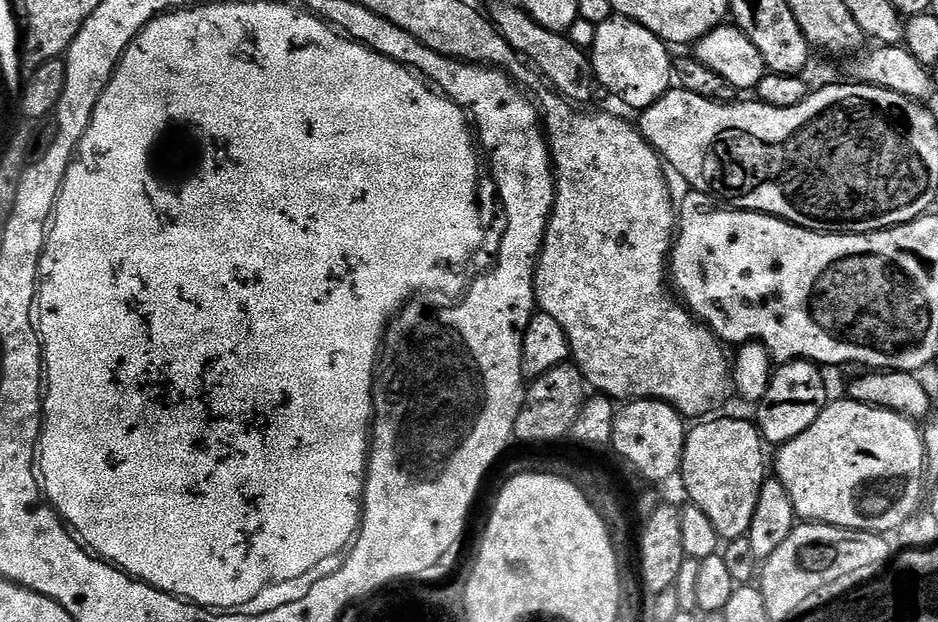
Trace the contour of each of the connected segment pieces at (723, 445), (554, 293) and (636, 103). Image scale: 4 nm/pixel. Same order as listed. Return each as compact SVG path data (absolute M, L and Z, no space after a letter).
M705 419L697 428L689 427L684 437L684 453L678 473L684 479L691 503L718 530L721 541L747 536L754 510L758 506L760 487L764 485L764 451L766 445L759 428L748 420Z
M551 94L544 100L544 104L548 107L548 116L546 120L546 139L549 149L552 153L552 166L556 173L556 201L552 207L552 217L548 220L548 229L544 235L544 247L540 249L540 258L536 261L536 303L539 311L550 314L550 318L554 318L558 322L558 326L562 326L562 330L568 336L568 347L570 349L571 359L575 365L580 368L581 374L584 376L585 381L589 385L592 384L597 393L612 397L616 402L631 402L634 400L665 400L668 404L672 405L681 416L685 418L691 418L691 416L700 416L696 418L704 418L709 415L708 412L711 408L716 408L724 400L724 395L730 392L730 360L729 357L724 357L724 351L726 351L725 345L721 341L717 340L716 336L708 329L708 325L700 323L683 303L678 302L677 297L670 291L669 285L666 283L666 265L670 260L670 253L674 243L674 233L678 227L678 208L674 203L672 204L672 192L668 189L668 180L664 177L666 173L665 165L662 163L661 158L656 151L653 150L650 144L647 144L644 140L644 136L640 132L639 127L635 123L627 124L620 116L611 116L608 112L584 112L588 110L573 110L559 95Z
M614 14L606 22L596 25L594 46L590 49L592 75L612 96L617 96L628 108L649 108L673 87L672 61L669 45L659 40L646 26L625 16Z

